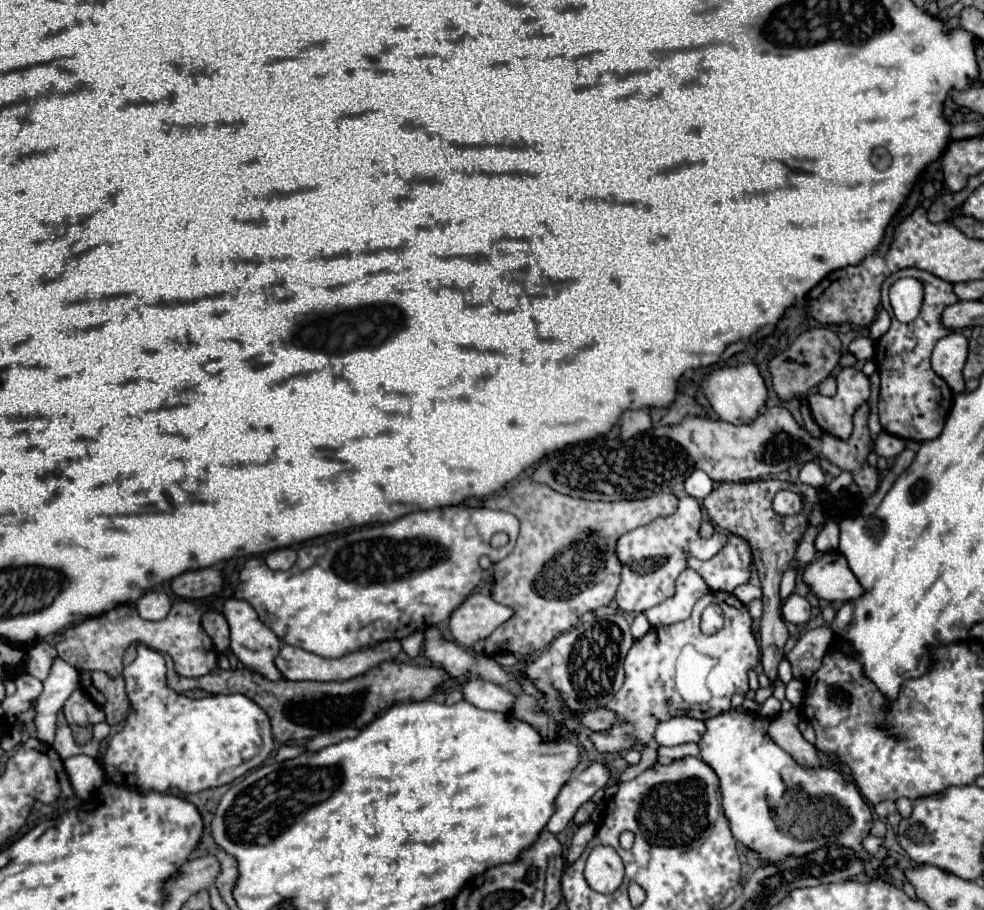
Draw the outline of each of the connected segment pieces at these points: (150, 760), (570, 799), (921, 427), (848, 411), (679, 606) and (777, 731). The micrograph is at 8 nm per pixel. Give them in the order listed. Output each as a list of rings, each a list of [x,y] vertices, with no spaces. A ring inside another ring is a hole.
[[[138,645],[138,657],[132,661],[132,665],[124,667],[122,675],[126,679],[126,697],[130,701],[130,711],[122,723],[122,731],[118,731],[110,739],[108,751],[102,757],[104,777],[114,785],[132,787],[140,793],[166,793],[168,789],[178,789],[184,795],[198,793],[204,789],[226,785],[236,777],[261,766],[263,763],[260,762],[267,759],[274,749],[270,720],[252,699],[240,693],[188,699],[186,695],[176,693],[168,687],[164,657],[154,649]]]
[[[590,763],[588,769],[574,773],[556,797],[556,809],[546,825],[552,835],[560,833],[574,817],[578,807],[592,799],[598,789],[604,789],[610,779],[610,771],[604,763]]]
[[[900,269],[892,273],[882,285],[882,307],[892,315],[892,327],[886,335],[876,341],[876,365],[880,371],[880,399],[878,399],[878,415],[886,433],[896,435],[904,441],[928,441],[936,439],[942,433],[946,415],[952,407],[954,393],[952,389],[932,371],[930,355],[938,339],[946,337],[950,331],[942,327],[940,313],[944,307],[956,303],[956,295],[952,293],[952,283],[946,283],[926,271],[920,269]],[[902,277],[914,277],[924,285],[924,299],[918,317],[910,323],[898,323],[894,319],[888,289],[894,281]]]
[[[844,367],[836,375],[836,381],[838,381],[838,391],[834,397],[824,397],[820,393],[812,393],[812,395],[808,395],[808,407],[810,407],[814,421],[818,423],[818,427],[822,431],[848,441],[852,435],[852,413],[856,411],[856,407],[860,403],[868,401],[868,397],[870,397],[870,379],[858,367]]]
[[[686,569],[680,573],[680,577],[676,581],[676,593],[670,599],[662,601],[660,605],[644,611],[644,615],[648,617],[652,627],[684,621],[690,617],[694,603],[708,591],[710,589],[704,583],[704,579],[696,571]]]
[[[790,709],[788,713],[780,713],[778,717],[772,719],[768,735],[772,737],[772,741],[776,745],[780,745],[784,751],[788,751],[798,765],[820,767],[818,751],[816,751],[816,747],[812,743],[808,743],[800,735],[798,721],[800,721],[798,709]]]

